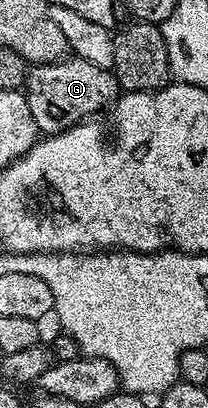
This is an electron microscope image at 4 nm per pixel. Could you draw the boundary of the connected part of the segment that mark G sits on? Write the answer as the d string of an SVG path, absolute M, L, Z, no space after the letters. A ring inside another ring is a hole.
M64 58L54 64L34 65L27 74L25 95L29 114L33 114L40 133L54 134L84 123L102 108L110 109L119 99L121 89L112 69L93 66L93 62L78 58Z

